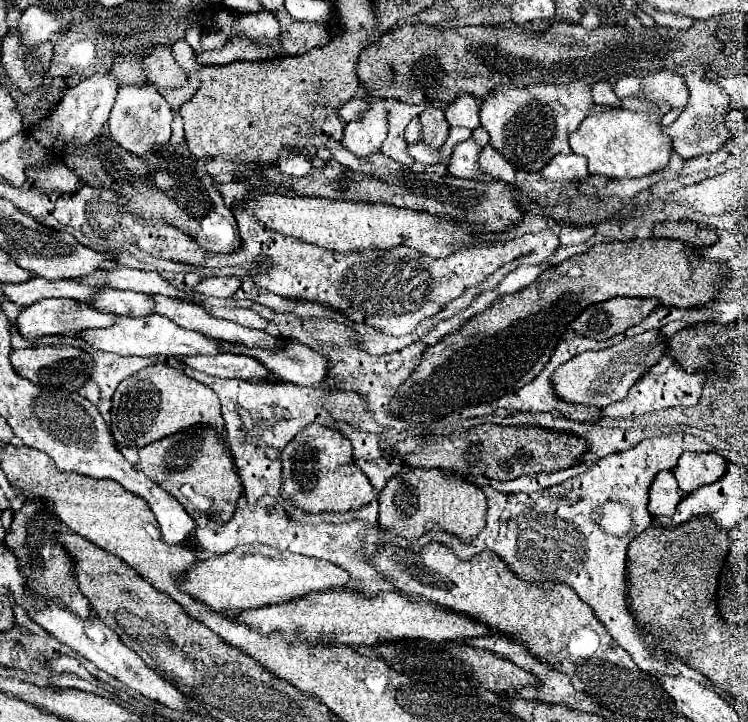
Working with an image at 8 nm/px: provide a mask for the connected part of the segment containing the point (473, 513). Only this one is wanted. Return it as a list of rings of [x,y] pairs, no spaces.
[[[404,467],[398,475],[390,477],[380,491],[378,503],[380,527],[396,531],[406,539],[416,539],[426,531],[450,531],[468,543],[484,529],[488,511],[486,495],[480,487],[450,471],[422,467]]]

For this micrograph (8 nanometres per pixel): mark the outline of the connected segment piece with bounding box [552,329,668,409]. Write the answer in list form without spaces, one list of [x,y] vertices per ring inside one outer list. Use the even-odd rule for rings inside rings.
[[[646,331],[636,337],[622,339],[618,345],[600,349],[600,351],[586,351],[582,355],[576,355],[568,363],[560,365],[558,371],[552,377],[556,395],[564,401],[572,403],[584,403],[584,405],[594,405],[594,407],[606,407],[610,403],[622,401],[632,385],[646,375],[650,367],[654,367],[668,351],[666,337],[662,331]]]

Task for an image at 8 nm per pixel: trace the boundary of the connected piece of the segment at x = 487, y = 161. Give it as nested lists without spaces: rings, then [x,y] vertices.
[[[486,145],[482,149],[482,153],[480,153],[480,169],[486,175],[492,175],[494,179],[502,179],[506,183],[516,183],[514,167],[492,145]]]

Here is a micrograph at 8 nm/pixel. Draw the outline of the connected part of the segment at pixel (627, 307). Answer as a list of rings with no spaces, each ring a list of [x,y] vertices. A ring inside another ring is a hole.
[[[614,297],[584,309],[574,321],[572,327],[576,333],[606,341],[632,325],[638,325],[646,319],[656,307],[660,305],[658,299],[652,297]]]

